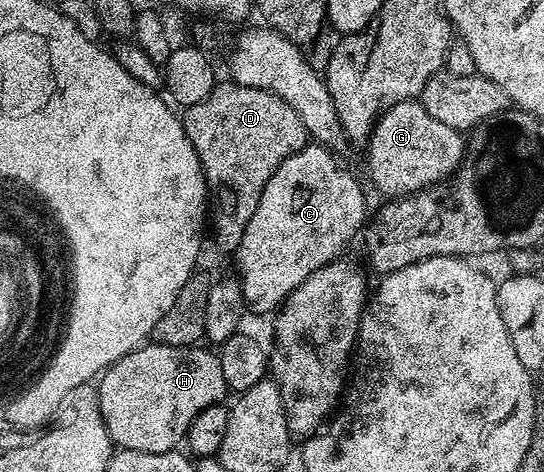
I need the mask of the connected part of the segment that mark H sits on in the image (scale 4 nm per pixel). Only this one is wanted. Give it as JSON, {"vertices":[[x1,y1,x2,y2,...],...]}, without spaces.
{"vertices":[[142,344,130,354,124,354,118,362,114,362,100,375,95,386,99,408,103,412,107,432,120,449,152,454,172,450,185,433,187,435,190,433,198,414,209,406,226,401,225,394,230,393,230,388,227,380,223,380,223,368,219,364,217,354,214,351,200,350,201,348,197,344,192,346]]}

